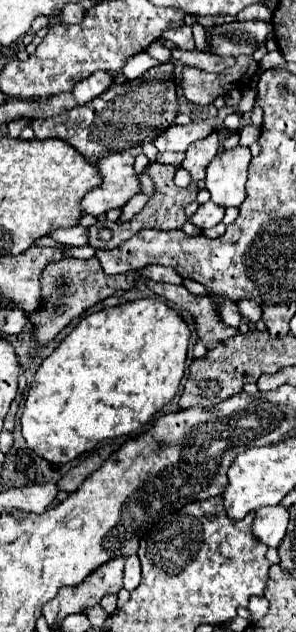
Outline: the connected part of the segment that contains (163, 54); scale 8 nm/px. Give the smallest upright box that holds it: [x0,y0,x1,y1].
[148,41,172,63]

